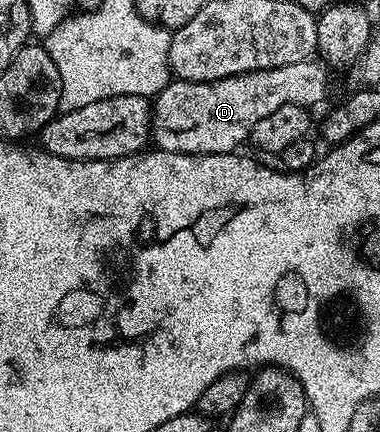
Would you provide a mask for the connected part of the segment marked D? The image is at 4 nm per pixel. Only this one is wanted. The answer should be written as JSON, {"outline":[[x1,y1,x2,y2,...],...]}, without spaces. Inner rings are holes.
{"outline":[[313,58,311,60,303,60,302,62,290,62,290,66,278,66,270,70,258,70,257,72,247,72,241,76,227,76,224,80,215,80,209,84,202,82,190,82,189,80,171,79,168,81,166,87,154,97,154,107,152,109,152,138,151,143,155,145,159,151,162,152,181,152,187,156,197,156,198,154,214,154,215,152,236,152,239,149,239,144,243,140,247,141,251,137,254,126,258,126,261,118,267,118,268,115,274,114,274,110,280,109,287,104,294,106,302,106,309,110,315,109,315,104,320,104,328,96,328,72,329,69,325,67,319,59]]}

